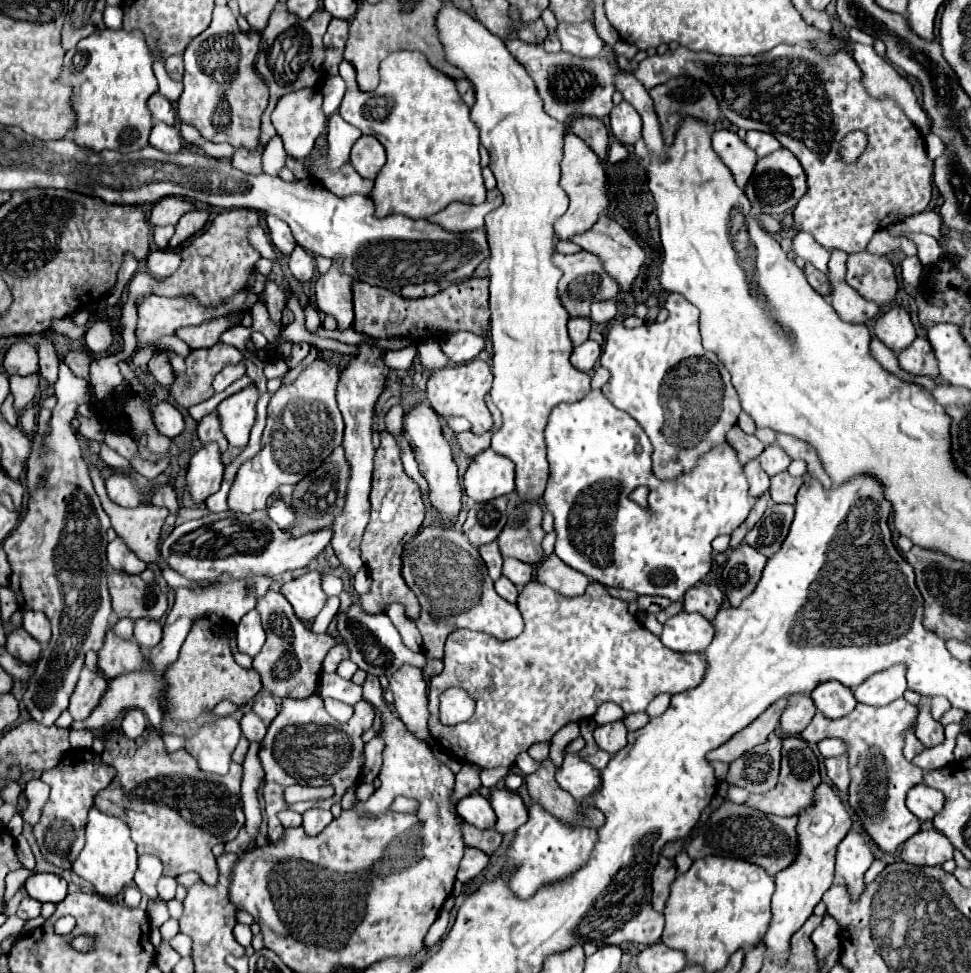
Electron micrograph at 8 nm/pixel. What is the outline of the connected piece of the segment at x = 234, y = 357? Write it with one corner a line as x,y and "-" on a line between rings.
214,344
212,348
200,348
190,350
190,354
184,358
186,372
176,374
174,372
174,384
168,388
170,396
176,404
192,406
202,400
208,400
214,392
210,392
210,384
218,370
226,362
242,362
244,356
240,350
228,344

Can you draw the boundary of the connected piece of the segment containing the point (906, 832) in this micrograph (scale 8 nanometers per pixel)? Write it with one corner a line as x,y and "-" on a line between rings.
904,698
890,702
888,706
868,706
858,702
856,708
840,718
828,720
818,712
810,726
800,734
806,742
820,742
824,738
836,736
844,740
848,748
848,768
850,768
850,788
848,804
858,814
862,828
868,832
872,842
884,852
894,854
908,838
920,830
920,820
906,808
906,794
912,786
922,782
922,770
910,764
902,756
902,732
916,722
918,708
908,704

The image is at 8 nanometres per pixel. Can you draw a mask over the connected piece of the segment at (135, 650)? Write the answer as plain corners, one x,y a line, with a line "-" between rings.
112,630
106,634
106,644
98,650
100,668
108,678
116,678
134,670
142,670
146,666
144,650
136,642
124,642
116,638

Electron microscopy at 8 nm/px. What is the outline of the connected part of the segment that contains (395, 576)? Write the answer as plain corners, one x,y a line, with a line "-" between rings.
380,432
380,446
374,456
374,474
370,490
370,522
364,530
360,544
364,566
372,578
370,590
360,594
360,606
368,614
384,614
392,602
398,602
406,610
406,618
416,620
420,616
420,604
416,594
406,586
400,568
402,568
402,550
408,540
418,534
418,528
424,520
426,506
422,500
420,486
404,472
402,450
390,432

